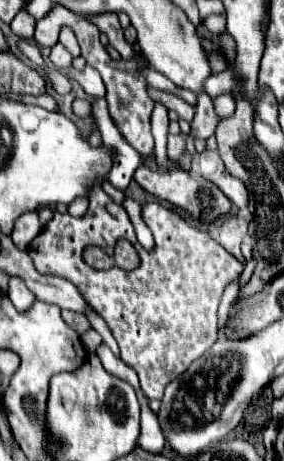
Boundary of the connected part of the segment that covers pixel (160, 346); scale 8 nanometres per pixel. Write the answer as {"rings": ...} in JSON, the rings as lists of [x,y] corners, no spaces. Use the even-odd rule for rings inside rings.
{"rings":[[[99,184],[89,190],[89,210],[81,218],[73,218],[71,214],[55,212],[53,220],[41,230],[41,234],[31,242],[27,254],[31,256],[37,272],[61,276],[67,278],[81,296],[87,300],[87,304],[107,322],[111,328],[119,350],[121,360],[137,370],[139,384],[143,394],[149,400],[161,400],[165,386],[183,374],[191,362],[201,358],[217,340],[217,308],[223,296],[223,290],[241,276],[243,264],[229,254],[219,242],[215,242],[207,232],[193,225],[192,222],[179,216],[177,212],[161,206],[159,202],[143,202],[141,206],[141,218],[149,226],[155,238],[155,248],[151,252],[145,252],[145,248],[137,242],[133,224],[129,220],[129,214],[123,206],[115,204],[101,188]],[[119,238],[129,240],[141,258],[141,266],[133,272],[125,272],[119,268],[111,270],[95,270],[83,262],[83,248],[87,246],[99,246],[109,256],[113,256],[113,248]]]}

